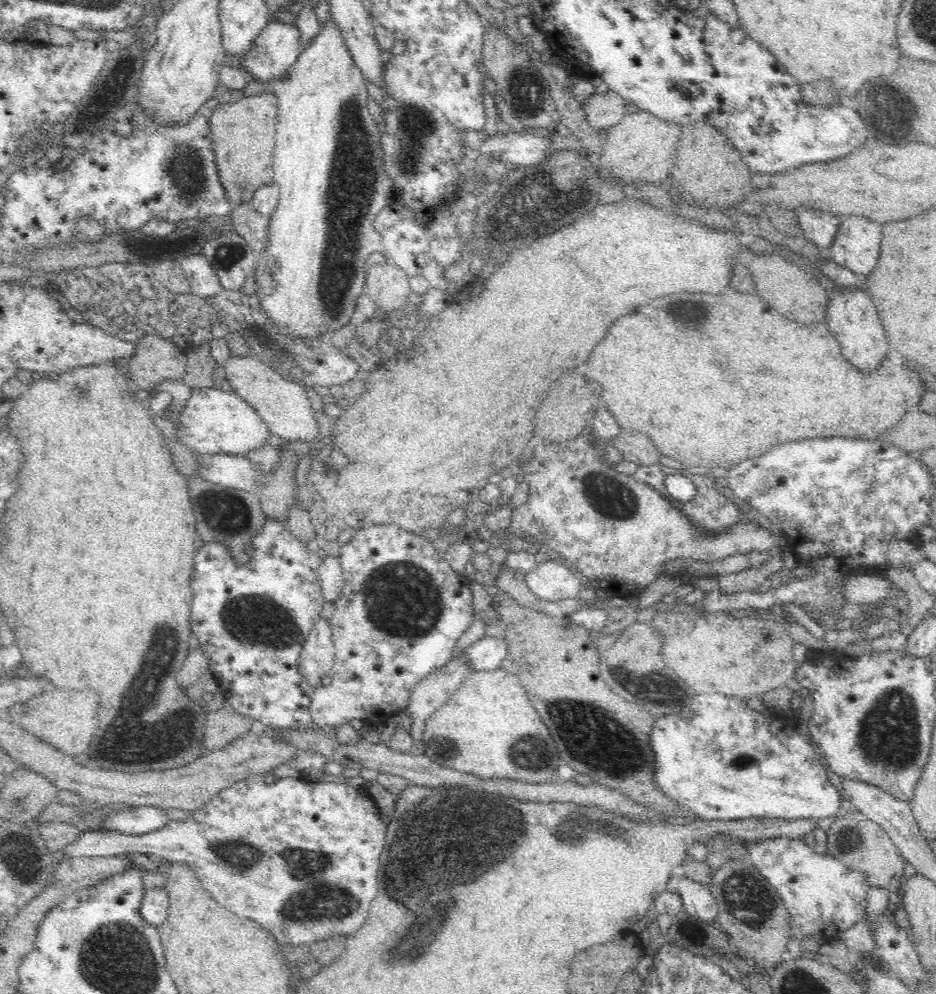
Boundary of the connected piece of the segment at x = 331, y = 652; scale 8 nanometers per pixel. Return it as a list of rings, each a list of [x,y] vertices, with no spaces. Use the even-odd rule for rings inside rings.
[[[320,618],[316,628],[304,642],[299,656],[299,671],[311,687],[323,686],[322,677],[328,675],[335,659],[335,645],[329,619]]]

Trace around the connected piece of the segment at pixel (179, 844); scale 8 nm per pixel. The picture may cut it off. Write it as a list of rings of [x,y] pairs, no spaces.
[[[264,773],[235,782],[199,810],[188,813],[186,819],[169,820],[164,828],[137,835],[108,829],[84,832],[58,855],[70,859],[141,853],[156,860],[184,864],[224,908],[256,920],[282,946],[300,949],[330,936],[351,935],[364,924],[378,892],[376,876],[387,830],[380,816],[374,799],[362,788],[323,782],[314,776],[278,778]]]

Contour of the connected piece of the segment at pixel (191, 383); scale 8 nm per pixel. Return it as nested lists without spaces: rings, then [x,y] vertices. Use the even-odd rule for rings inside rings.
[[[210,340],[187,353],[183,382],[191,389],[212,388],[213,378],[221,365],[210,355]]]

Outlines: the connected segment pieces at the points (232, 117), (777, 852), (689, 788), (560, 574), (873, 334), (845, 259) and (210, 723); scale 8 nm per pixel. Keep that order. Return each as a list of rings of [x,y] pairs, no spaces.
[[[272,93],[248,96],[229,103],[222,99],[209,118],[220,181],[228,200],[235,206],[250,203],[253,194],[264,184],[272,184],[272,156],[275,147],[278,98]]]
[[[778,837],[748,845],[748,860],[778,892],[790,920],[790,937],[816,936],[830,928],[830,938],[852,928],[866,913],[866,898],[871,886],[864,873],[851,869],[831,855],[817,854],[803,838]]]
[[[700,694],[698,696],[700,704],[704,706],[704,702],[708,704],[708,710],[704,710],[700,706],[700,714],[692,714],[692,718],[682,718],[678,714],[668,714],[656,720],[656,726],[652,730],[652,754],[654,754],[654,781],[659,789],[664,792],[668,798],[679,803],[682,808],[686,808],[695,818],[704,820],[742,820],[744,818],[782,818],[786,820],[796,818],[828,818],[835,816],[840,810],[840,802],[842,802],[842,793],[838,788],[834,787],[828,774],[826,767],[822,761],[818,761],[818,754],[814,751],[812,742],[808,741],[808,736],[803,736],[798,732],[795,726],[786,724],[784,720],[779,718],[772,719],[765,713],[756,712],[748,706],[747,700],[738,698],[737,696],[722,696],[722,694]]]
[[[547,560],[526,574],[525,582],[532,593],[542,600],[566,600],[581,596],[583,586],[574,570],[556,561]]]
[[[834,285],[828,300],[828,328],[840,340],[842,354],[848,362],[852,362],[862,372],[876,372],[882,360],[888,354],[888,340],[884,338],[884,330],[872,300],[864,292],[852,292],[841,286]]]
[[[848,216],[841,224],[836,239],[825,253],[836,264],[856,274],[870,274],[880,256],[882,226],[862,216]]]
[[[223,702],[218,710],[206,716],[201,746],[208,751],[224,748],[232,740],[248,733],[253,721],[252,717],[234,712],[229,704]]]

